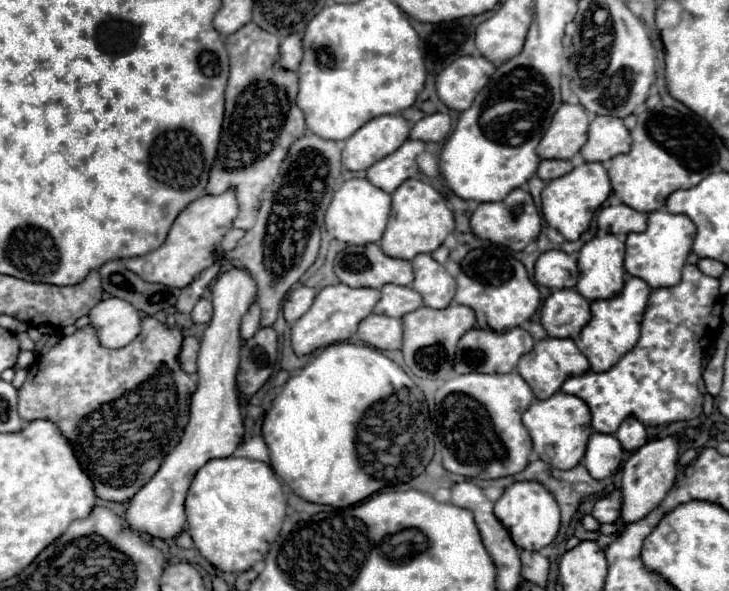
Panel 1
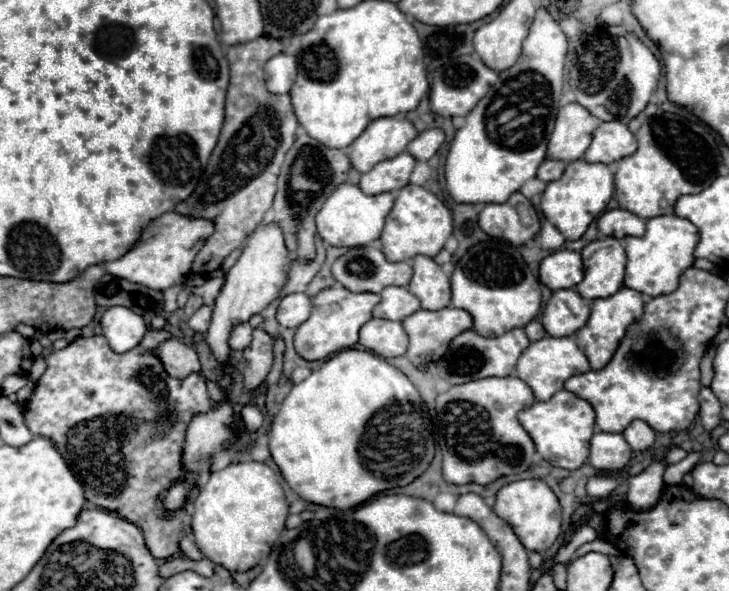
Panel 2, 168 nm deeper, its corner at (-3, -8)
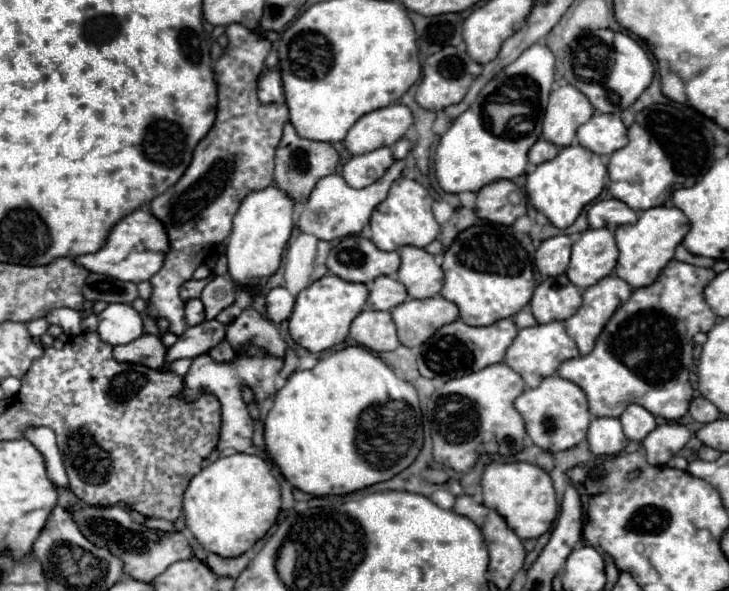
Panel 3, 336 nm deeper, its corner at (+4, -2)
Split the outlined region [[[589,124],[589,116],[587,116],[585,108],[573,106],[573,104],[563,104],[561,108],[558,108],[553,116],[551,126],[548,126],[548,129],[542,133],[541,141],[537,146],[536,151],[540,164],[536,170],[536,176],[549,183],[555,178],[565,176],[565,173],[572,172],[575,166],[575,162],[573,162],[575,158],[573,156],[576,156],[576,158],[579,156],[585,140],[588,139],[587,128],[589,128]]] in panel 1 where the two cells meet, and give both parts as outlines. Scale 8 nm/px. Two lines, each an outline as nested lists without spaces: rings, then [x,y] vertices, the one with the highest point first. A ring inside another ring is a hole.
[[[563,104],[553,116],[553,122],[542,133],[537,146],[540,160],[570,160],[579,156],[588,139],[589,116],[585,108]]]
[[[540,160],[536,176],[541,180],[549,183],[560,176],[565,176],[565,173],[573,171],[575,162],[570,160]]]

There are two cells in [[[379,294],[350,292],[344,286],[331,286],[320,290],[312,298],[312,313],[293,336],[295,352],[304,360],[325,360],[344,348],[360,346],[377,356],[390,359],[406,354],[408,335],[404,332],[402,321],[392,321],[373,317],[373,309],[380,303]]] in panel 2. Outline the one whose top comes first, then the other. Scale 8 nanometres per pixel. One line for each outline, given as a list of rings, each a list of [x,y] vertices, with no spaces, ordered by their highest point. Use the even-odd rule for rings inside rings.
[[[331,286],[320,290],[312,298],[312,313],[305,320],[293,336],[295,352],[304,360],[325,360],[344,348],[358,346],[359,330],[373,317],[373,309],[380,303],[379,294],[350,292],[344,286]]]
[[[372,317],[359,330],[358,346],[382,358],[390,359],[406,354],[408,343],[408,335],[404,332],[402,321]]]

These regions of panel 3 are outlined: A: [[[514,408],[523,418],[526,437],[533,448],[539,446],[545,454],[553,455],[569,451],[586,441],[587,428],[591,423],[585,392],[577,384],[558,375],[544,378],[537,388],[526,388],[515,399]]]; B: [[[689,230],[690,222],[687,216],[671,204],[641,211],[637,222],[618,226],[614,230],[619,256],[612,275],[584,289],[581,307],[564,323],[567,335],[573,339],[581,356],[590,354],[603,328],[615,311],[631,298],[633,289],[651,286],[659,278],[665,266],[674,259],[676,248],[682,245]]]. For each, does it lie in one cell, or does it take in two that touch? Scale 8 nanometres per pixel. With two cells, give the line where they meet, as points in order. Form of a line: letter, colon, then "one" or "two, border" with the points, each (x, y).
A: one
B: two, border (612, 274), (624, 279), (634, 288)

